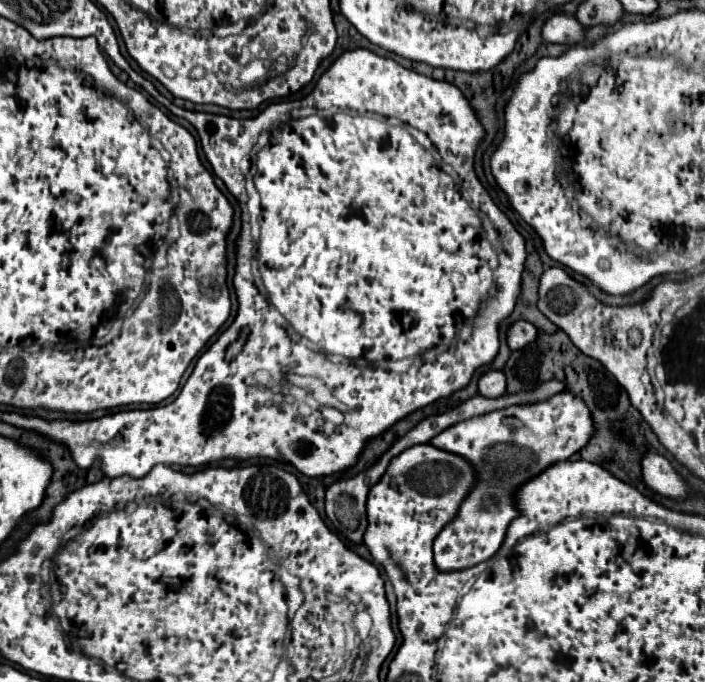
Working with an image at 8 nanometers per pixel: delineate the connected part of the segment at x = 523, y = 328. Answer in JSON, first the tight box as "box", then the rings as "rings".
{"box":[507,321,539,351],"rings":[[[517,321],[515,325],[511,325],[511,329],[507,331],[507,343],[511,347],[511,351],[517,351],[517,349],[523,349],[527,347],[529,343],[535,343],[537,341],[537,335],[539,331],[527,323],[527,321]]]}

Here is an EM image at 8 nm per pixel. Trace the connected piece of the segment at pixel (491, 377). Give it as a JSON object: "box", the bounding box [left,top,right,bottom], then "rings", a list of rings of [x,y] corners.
{"box":[479,371,507,399],"rings":[[[489,371],[479,379],[479,393],[489,399],[503,397],[507,393],[507,381],[503,371]]]}

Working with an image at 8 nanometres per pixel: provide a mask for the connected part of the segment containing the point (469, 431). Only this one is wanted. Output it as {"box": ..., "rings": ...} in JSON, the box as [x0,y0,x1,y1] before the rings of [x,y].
{"box":[431,391,593,573],"rings":[[[565,391],[537,405],[507,407],[495,413],[479,415],[439,433],[431,445],[469,459],[477,469],[479,481],[475,491],[471,491],[463,501],[455,521],[451,521],[435,539],[433,551],[437,569],[443,573],[461,571],[493,557],[503,543],[507,525],[513,517],[517,517],[513,491],[533,475],[541,473],[543,467],[569,459],[589,441],[589,435],[593,435],[589,409]]]}

